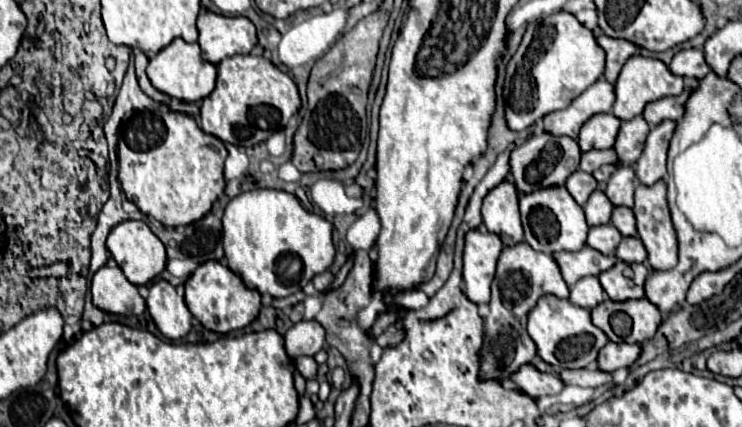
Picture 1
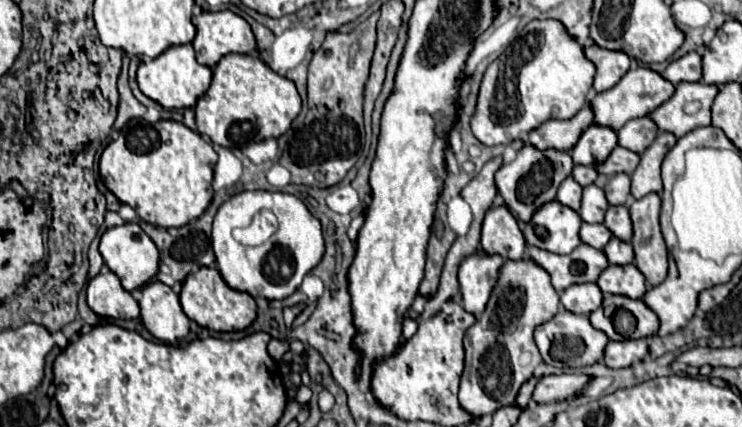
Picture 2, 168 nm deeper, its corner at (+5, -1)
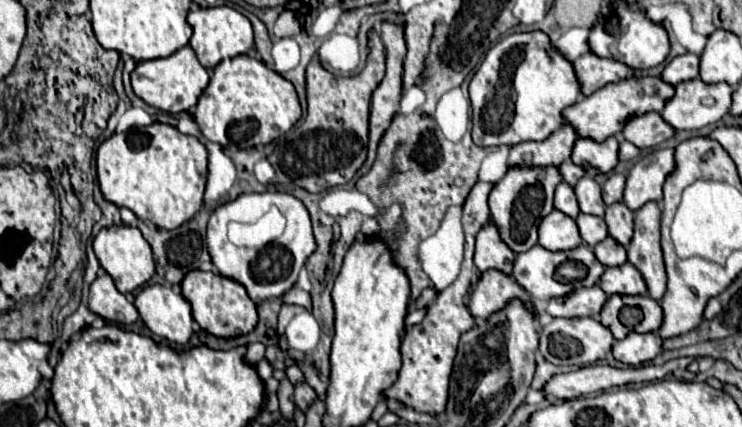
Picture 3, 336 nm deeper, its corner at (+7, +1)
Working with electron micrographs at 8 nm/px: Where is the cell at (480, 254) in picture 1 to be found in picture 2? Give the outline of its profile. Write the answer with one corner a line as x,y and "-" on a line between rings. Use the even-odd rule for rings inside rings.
481,249
469,255
469,259
461,261
459,285
461,285
463,307
469,313
473,315
483,313
501,265
503,265
501,255
485,255
485,251

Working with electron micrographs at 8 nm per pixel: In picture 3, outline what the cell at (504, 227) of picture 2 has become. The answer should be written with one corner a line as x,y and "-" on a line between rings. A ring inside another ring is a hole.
493,223
485,225
477,233
477,243
475,243
477,277
481,277
489,269
497,269
505,275
511,275
513,261
515,261
515,253
501,241
497,227

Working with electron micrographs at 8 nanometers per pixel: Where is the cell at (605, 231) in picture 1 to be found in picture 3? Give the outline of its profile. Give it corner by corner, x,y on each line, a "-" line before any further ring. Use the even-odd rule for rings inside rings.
579,213
579,217
575,219
579,225
579,233
583,237
583,241
591,247
595,247
599,241
603,241
607,237
607,225
601,217
595,215
587,215
587,213

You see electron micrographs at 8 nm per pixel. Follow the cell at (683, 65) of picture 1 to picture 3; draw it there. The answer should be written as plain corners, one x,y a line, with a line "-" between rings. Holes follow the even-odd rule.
685,53
671,59
661,73
661,79
667,81
669,85
677,85
681,81
691,81
697,77
699,77
699,57
693,53

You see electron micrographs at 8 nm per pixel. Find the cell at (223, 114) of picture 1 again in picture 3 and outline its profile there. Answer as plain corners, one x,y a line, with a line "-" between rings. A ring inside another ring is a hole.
249,55
221,61
213,69
211,81
195,109
195,121
209,141
237,149
267,145
285,135
299,119
301,105
293,83

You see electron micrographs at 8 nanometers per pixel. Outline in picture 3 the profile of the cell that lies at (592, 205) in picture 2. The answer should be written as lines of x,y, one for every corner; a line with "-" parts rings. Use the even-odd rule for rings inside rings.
585,175
585,177
579,179
579,183
577,183
573,189
575,189
577,201
579,201
579,209
581,209
583,213
603,217
605,203
603,203
603,199
601,199
601,187
597,185
595,179
591,179
591,177

